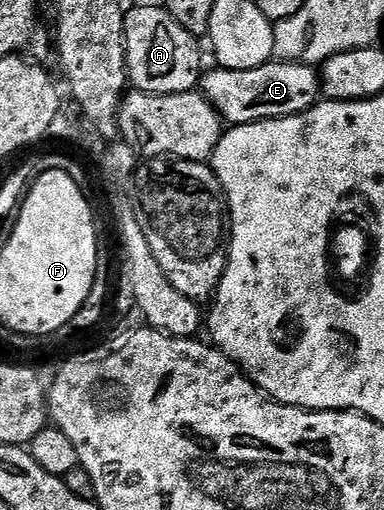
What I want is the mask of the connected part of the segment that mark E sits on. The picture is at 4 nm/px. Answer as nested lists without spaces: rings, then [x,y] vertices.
[[[270,61],[255,69],[227,69],[220,65],[202,74],[199,90],[229,125],[282,119],[311,109],[322,98],[319,75],[304,63]]]

